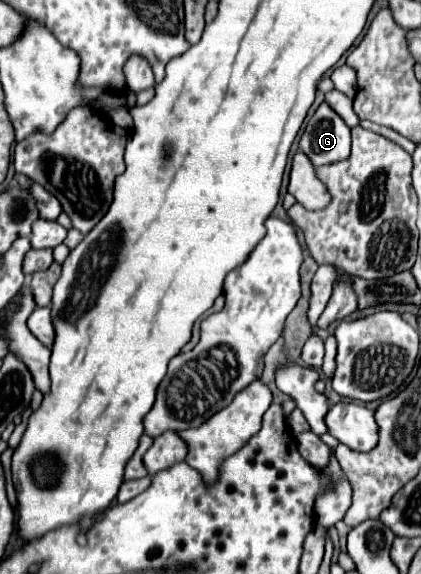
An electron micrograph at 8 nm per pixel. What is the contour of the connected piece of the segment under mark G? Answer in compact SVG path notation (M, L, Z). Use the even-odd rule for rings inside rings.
M322 102L306 124L300 150L316 168L342 162L350 156L350 128L326 102Z

